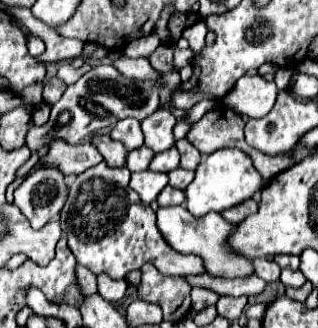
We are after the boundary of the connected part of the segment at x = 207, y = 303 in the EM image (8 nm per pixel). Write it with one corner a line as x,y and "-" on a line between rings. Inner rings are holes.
193,287
191,289
191,299
193,299
193,309
195,311
201,311
205,307
211,307
217,303
219,295
213,293
213,291
207,291
207,289
201,289
201,287

